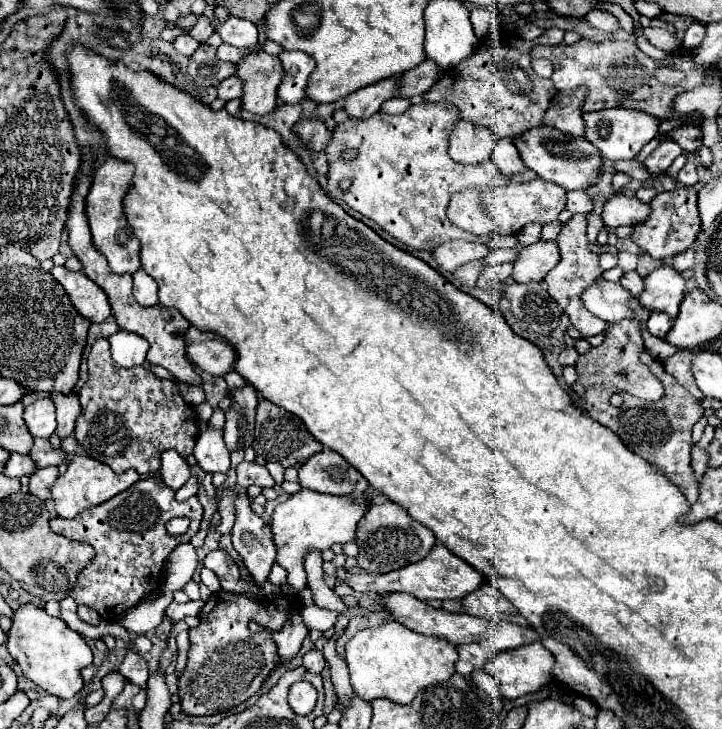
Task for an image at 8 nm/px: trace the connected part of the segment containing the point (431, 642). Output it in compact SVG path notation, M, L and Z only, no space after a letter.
M385 622L377 628L359 630L345 644L345 660L349 664L351 686L359 698L373 702L387 698L397 704L411 704L421 688L447 682L455 672L457 650L451 642L435 636L417 634L397 622Z

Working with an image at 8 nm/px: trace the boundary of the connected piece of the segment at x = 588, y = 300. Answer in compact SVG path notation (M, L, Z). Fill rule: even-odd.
M603 278L597 280L597 284L589 286L583 292L583 304L589 312L593 312L597 318L605 322L621 322L623 318L631 318L633 322L643 324L637 320L637 314L631 310L631 298L633 294L625 290L621 284L607 282Z

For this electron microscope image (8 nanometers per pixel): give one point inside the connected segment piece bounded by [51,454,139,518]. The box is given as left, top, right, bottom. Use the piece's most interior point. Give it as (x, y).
(87, 482)

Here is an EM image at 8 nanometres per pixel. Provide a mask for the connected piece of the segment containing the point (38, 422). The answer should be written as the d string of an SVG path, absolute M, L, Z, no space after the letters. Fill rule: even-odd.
M41 398L25 408L25 424L31 432L31 436L37 438L49 438L55 432L55 404L51 398Z

